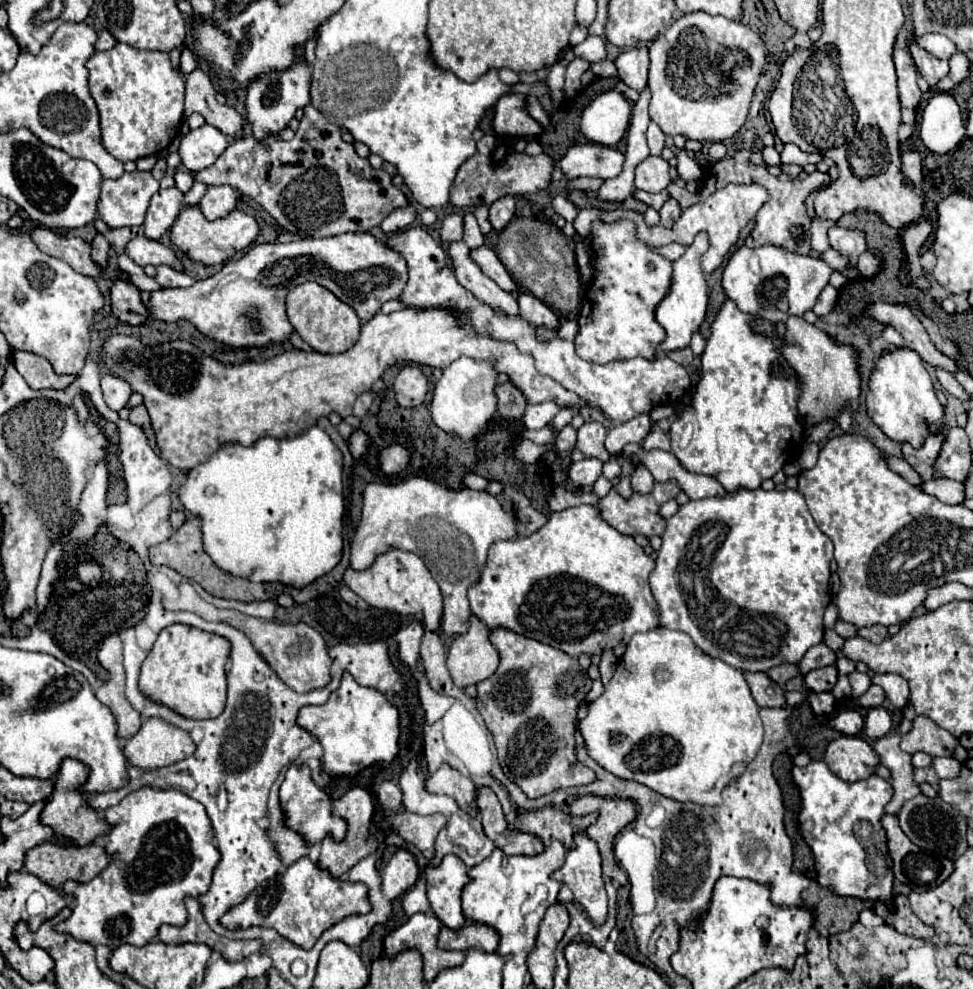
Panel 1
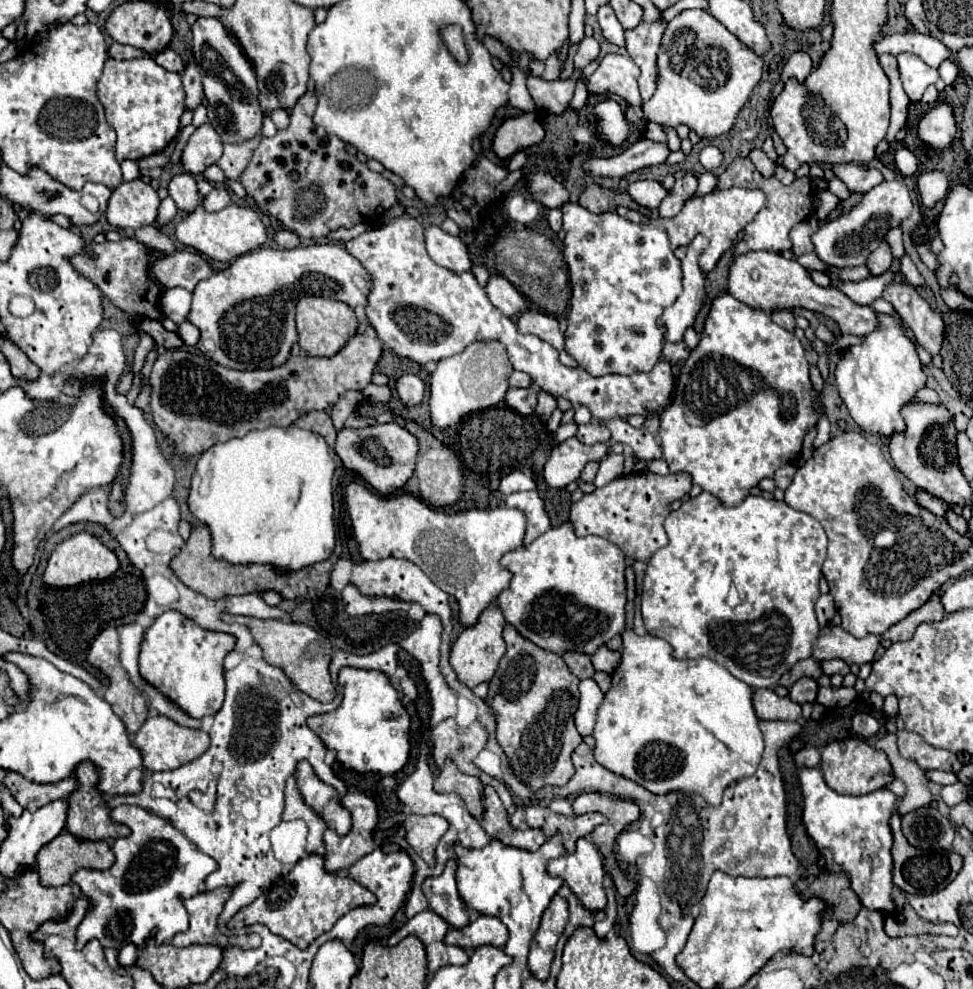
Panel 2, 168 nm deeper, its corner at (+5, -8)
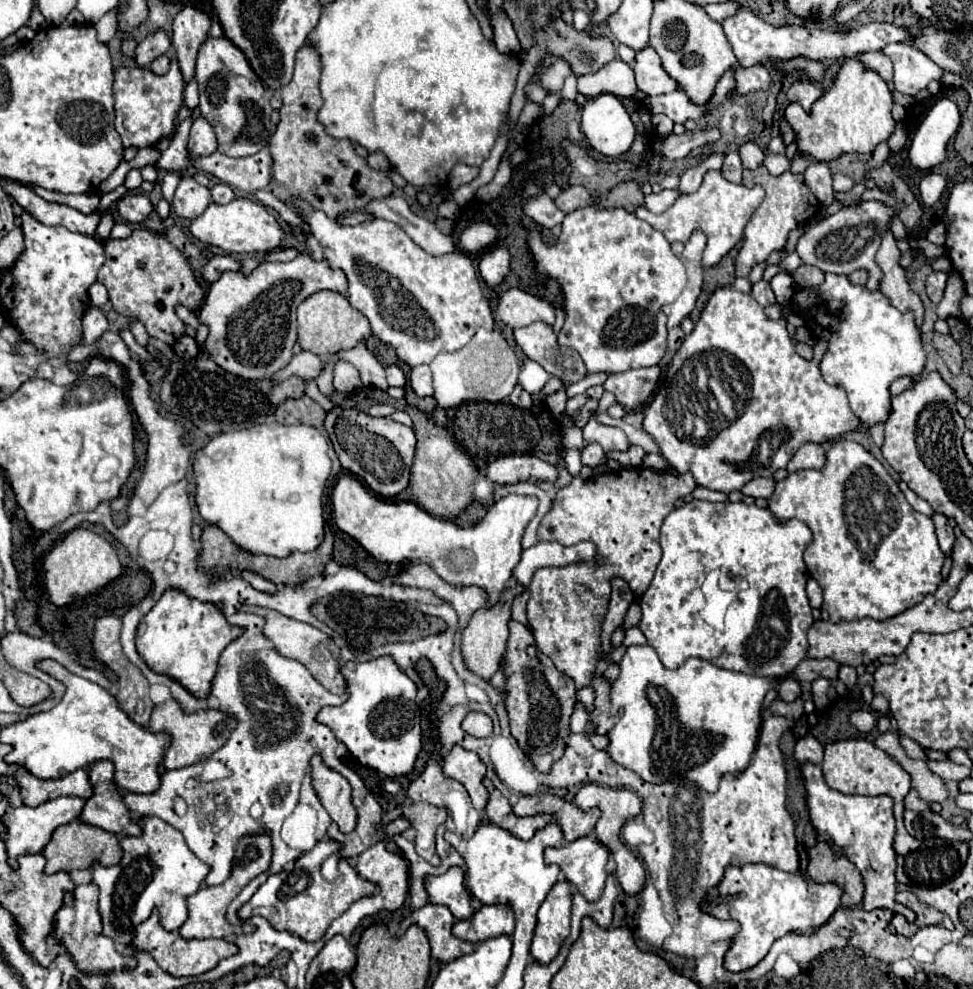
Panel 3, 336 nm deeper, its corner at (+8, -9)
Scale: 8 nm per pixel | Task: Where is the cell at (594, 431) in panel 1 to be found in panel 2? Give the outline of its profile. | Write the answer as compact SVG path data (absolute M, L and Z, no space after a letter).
M583 424L583 426L579 426L577 438L583 444L597 444L597 442L607 444L611 440L609 428L605 428L605 424Z

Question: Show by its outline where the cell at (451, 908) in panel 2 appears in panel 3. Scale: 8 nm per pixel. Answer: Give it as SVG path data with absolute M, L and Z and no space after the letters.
M450 867L438 877L426 877L426 891L430 903L446 905L458 921L468 919L474 913L470 907L470 893L464 885L464 871L460 867Z

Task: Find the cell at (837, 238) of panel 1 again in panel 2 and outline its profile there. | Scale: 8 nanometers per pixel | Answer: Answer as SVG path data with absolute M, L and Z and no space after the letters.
M881 182L871 192L863 196L863 200L853 206L843 216L825 222L813 236L811 242L815 246L815 254L827 264L835 268L853 268L863 266L867 256L885 240L889 228L897 228L905 218L909 218L913 210L913 202L909 190L899 182Z

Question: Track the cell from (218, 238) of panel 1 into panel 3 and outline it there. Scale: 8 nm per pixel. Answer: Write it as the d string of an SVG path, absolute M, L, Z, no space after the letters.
M234 199L226 205L210 203L202 215L192 219L190 235L198 243L214 245L226 251L228 255L236 255L236 253L260 253L278 247L282 239L282 229L274 219L274 215L266 211L264 205L252 199Z

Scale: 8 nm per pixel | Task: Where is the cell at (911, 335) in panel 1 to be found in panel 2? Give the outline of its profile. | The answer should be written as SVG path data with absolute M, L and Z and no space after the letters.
M747 252L735 258L731 272L729 272L729 292L745 302L751 308L763 308L765 312L771 312L775 308L779 310L811 310L821 312L829 318L833 318L843 334L855 334L865 336L869 334L875 324L875 312L869 306L859 306L853 300L849 300L845 294L841 294L837 288L821 288L809 278L809 270L803 268L797 260L787 260L775 252Z

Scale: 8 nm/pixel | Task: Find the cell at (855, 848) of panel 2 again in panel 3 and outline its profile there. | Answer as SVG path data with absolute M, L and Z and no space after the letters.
M806 763L802 767L802 777L806 783L806 803L810 811L810 821L818 833L834 851L834 857L848 855L864 881L864 909L890 909L902 913L908 921L914 915L908 913L902 905L896 903L896 853L894 853L894 817L892 817L892 799L888 795L868 797L868 795L842 795L830 789L822 777L820 765Z

